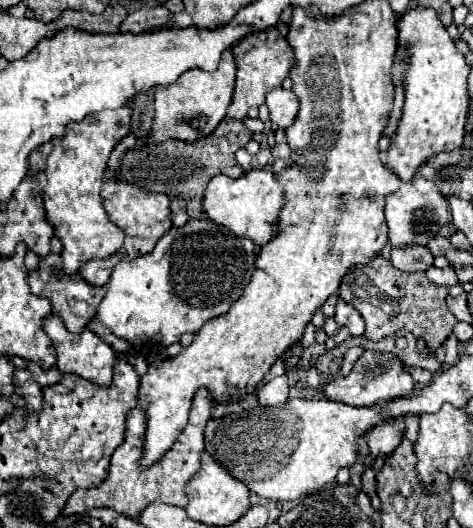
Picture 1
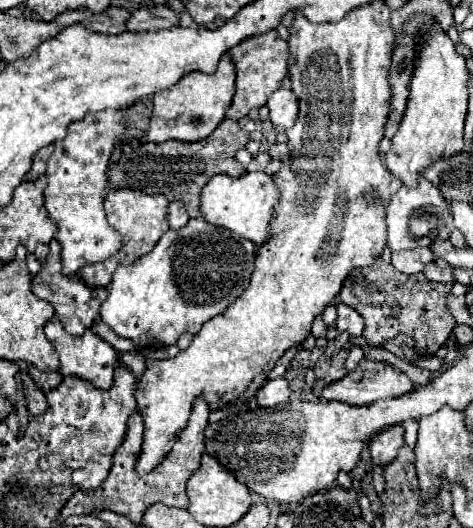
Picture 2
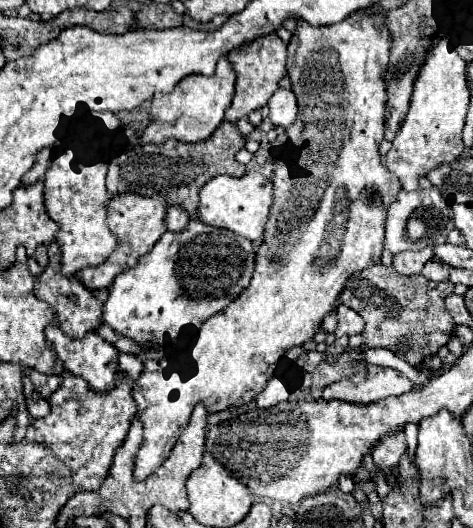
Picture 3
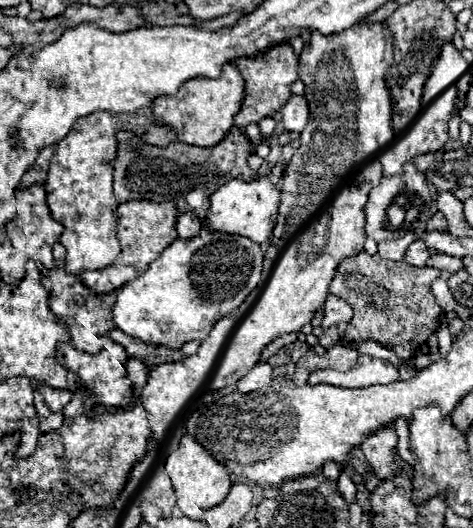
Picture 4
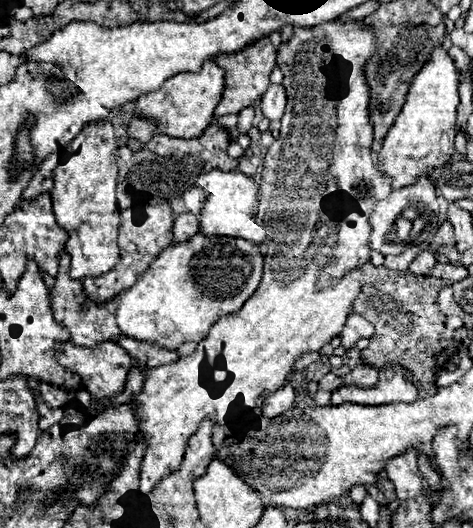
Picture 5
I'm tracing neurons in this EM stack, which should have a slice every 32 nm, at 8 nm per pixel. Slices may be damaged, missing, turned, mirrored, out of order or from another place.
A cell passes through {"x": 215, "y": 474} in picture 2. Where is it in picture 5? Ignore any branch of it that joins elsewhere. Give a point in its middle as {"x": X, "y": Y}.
{"x": 228, "y": 507}

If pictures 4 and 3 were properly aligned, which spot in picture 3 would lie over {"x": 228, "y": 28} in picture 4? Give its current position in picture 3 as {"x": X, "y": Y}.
{"x": 221, "y": 27}

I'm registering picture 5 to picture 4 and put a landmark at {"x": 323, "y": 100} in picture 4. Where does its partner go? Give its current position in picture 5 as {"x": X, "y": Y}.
{"x": 302, "y": 88}

